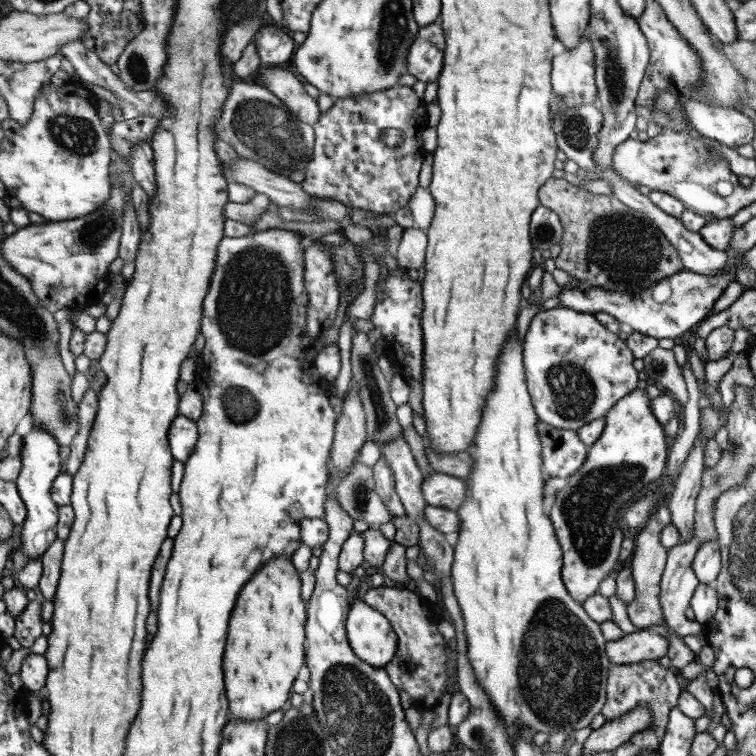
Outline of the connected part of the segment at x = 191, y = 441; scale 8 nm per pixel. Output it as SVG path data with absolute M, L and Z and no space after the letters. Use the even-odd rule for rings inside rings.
M182 415L173 423L170 440L175 458L185 463L188 462L201 440L199 422Z

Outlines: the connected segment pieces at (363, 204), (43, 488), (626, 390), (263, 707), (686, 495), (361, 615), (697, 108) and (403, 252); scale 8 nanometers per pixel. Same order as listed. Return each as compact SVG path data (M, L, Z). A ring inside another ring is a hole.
M396 85L377 93L364 93L360 97L342 97L315 124L317 146L314 160L305 171L304 188L316 197L336 199L355 209L371 210L379 214L392 214L409 206L421 187L426 152L424 131L428 126L427 103L416 94L412 86ZM397 128L405 138L401 150L391 149L382 142L382 132Z
M35 426L25 436L24 446L20 456L23 458L23 469L17 485L26 502L29 515L22 531L22 546L30 560L42 560L42 554L49 552L50 547L59 539L61 522L61 506L53 498L53 490L57 478L62 474L61 442L50 430Z
M560 306L538 312L526 335L525 364L539 418L556 428L572 431L578 431L594 420L606 418L613 406L631 394L638 387L639 379L644 377L634 368L634 360L633 352L624 340L602 326L596 314Z
M274 557L245 586L231 620L225 658L231 720L264 721L292 698L294 682L308 657L308 604L302 588L302 574L290 557Z
M702 433L698 434L681 468L672 498L669 499L671 524L679 530L681 544L690 536L695 523L696 500L702 486L701 472L706 467L704 449L708 439Z
M365 599L353 604L347 630L353 649L372 666L385 668L397 657L401 640L393 622Z
M683 98L681 111L698 134L715 138L730 149L752 144L754 123L738 109L720 109L696 99Z
M413 226L405 229L397 250L400 265L407 269L419 269L427 264L429 231Z

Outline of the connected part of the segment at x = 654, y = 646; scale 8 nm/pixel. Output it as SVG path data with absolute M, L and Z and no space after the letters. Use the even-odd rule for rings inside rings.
M647 630L626 634L624 639L607 640L604 649L614 664L634 664L654 661L667 656L669 641L660 634L650 634Z

